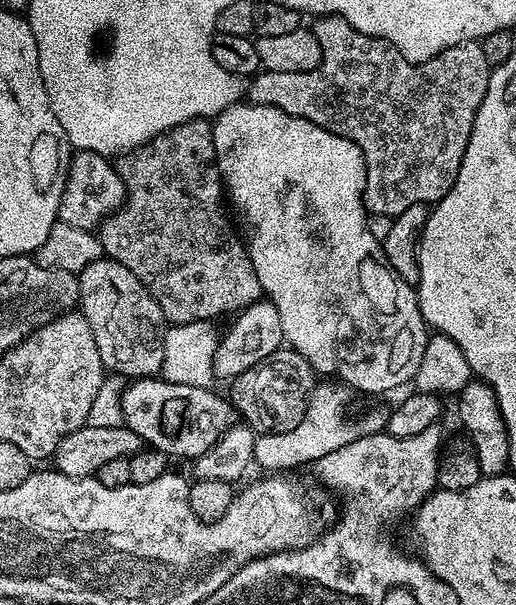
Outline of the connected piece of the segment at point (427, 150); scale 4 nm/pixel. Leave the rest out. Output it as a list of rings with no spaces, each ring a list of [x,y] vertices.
[[[340,16],[318,17],[314,21],[313,31],[323,51],[323,57],[318,66],[308,72],[298,72],[297,74],[268,72],[266,70],[260,71],[246,85],[246,99],[256,104],[280,108],[281,110],[285,110],[285,114],[293,114],[297,118],[305,118],[309,122],[313,122],[333,134],[352,140],[361,150],[361,154],[365,158],[363,206],[371,216],[389,216],[394,218],[402,214],[405,210],[409,210],[409,206],[417,206],[418,204],[434,205],[435,201],[440,200],[451,189],[453,182],[457,178],[457,170],[461,170],[461,158],[465,158],[465,146],[469,146],[469,134],[473,134],[473,122],[477,118],[477,110],[485,98],[485,90],[489,90],[489,78],[491,77],[493,66],[489,62],[485,62],[485,50],[483,49],[482,43],[478,40],[461,42],[457,46],[449,46],[449,50],[437,54],[429,62],[425,62],[424,64],[410,64],[408,60],[401,58],[401,54],[396,51],[392,44],[376,36],[361,34],[361,30],[353,30],[353,26],[349,26],[349,22],[345,22],[345,18],[341,18]]]

